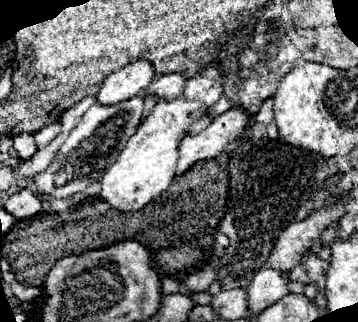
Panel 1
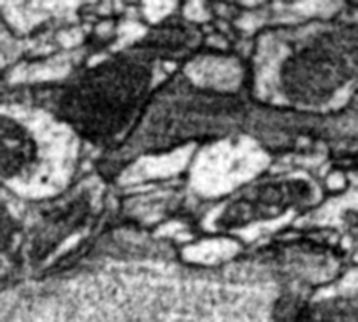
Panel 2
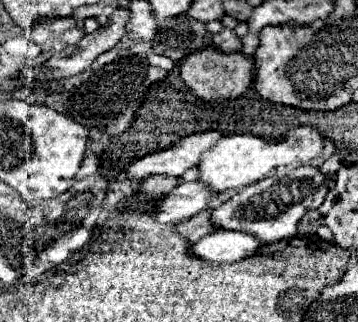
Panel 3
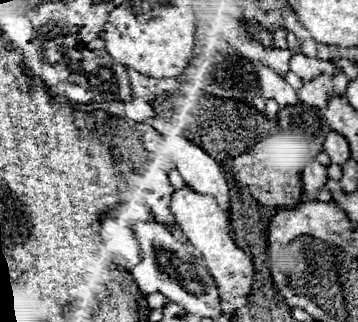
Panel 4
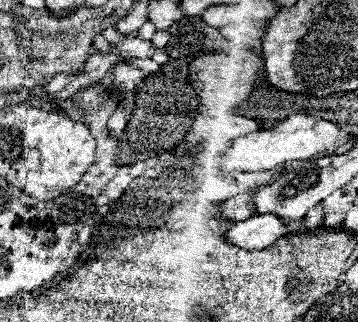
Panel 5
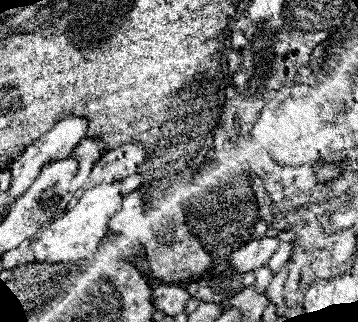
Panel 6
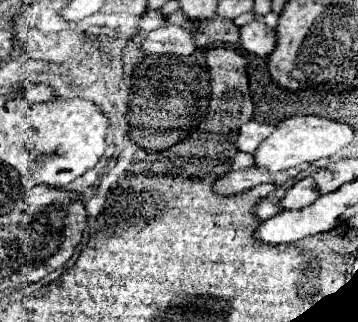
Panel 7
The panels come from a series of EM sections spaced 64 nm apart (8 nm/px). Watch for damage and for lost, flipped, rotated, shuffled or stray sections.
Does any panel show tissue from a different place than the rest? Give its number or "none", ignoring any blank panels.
none

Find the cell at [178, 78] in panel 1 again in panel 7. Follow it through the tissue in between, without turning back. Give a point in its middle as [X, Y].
[268, 208]

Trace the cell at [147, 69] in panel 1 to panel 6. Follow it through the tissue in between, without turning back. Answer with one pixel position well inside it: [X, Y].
[59, 140]

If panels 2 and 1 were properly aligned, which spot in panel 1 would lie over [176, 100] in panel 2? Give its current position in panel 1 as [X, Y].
[206, 216]

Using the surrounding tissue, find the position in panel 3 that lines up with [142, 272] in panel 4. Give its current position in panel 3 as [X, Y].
[279, 230]

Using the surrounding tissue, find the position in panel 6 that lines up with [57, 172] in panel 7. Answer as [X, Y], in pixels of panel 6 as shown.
[282, 107]

